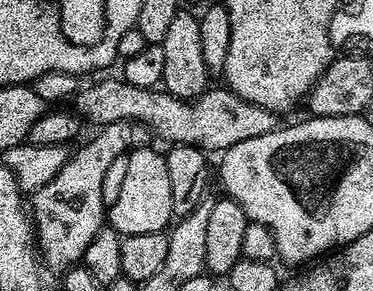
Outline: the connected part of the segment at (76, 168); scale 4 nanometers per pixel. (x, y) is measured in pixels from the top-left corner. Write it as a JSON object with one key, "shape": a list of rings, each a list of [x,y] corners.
{"shape":[[[136,120],[105,124],[96,132],[99,133],[88,144],[68,155],[53,182],[45,182],[41,190],[29,196],[29,215],[35,226],[37,247],[44,265],[52,273],[62,274],[82,261],[89,242],[93,242],[97,230],[105,226],[103,183],[107,180],[107,171],[118,156],[119,159],[126,157],[132,148],[146,145],[149,140],[147,127]]]}

